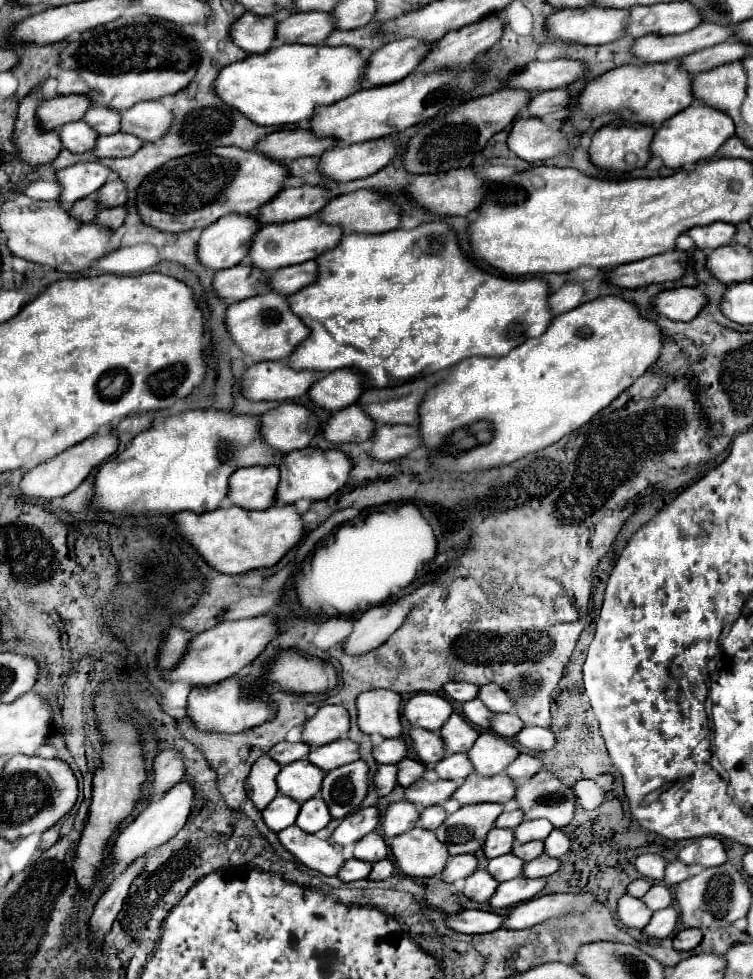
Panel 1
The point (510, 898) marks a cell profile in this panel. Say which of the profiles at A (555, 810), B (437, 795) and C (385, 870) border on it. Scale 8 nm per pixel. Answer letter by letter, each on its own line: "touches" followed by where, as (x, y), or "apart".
A: apart
B: apart
C: apart

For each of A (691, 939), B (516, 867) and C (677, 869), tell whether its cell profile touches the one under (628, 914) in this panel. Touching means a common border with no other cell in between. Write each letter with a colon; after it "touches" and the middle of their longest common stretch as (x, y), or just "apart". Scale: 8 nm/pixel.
A: apart
B: apart
C: apart

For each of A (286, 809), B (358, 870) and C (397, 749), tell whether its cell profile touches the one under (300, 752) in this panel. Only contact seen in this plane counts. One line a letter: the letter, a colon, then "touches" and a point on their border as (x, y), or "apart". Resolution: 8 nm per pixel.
A: apart
B: apart
C: apart

